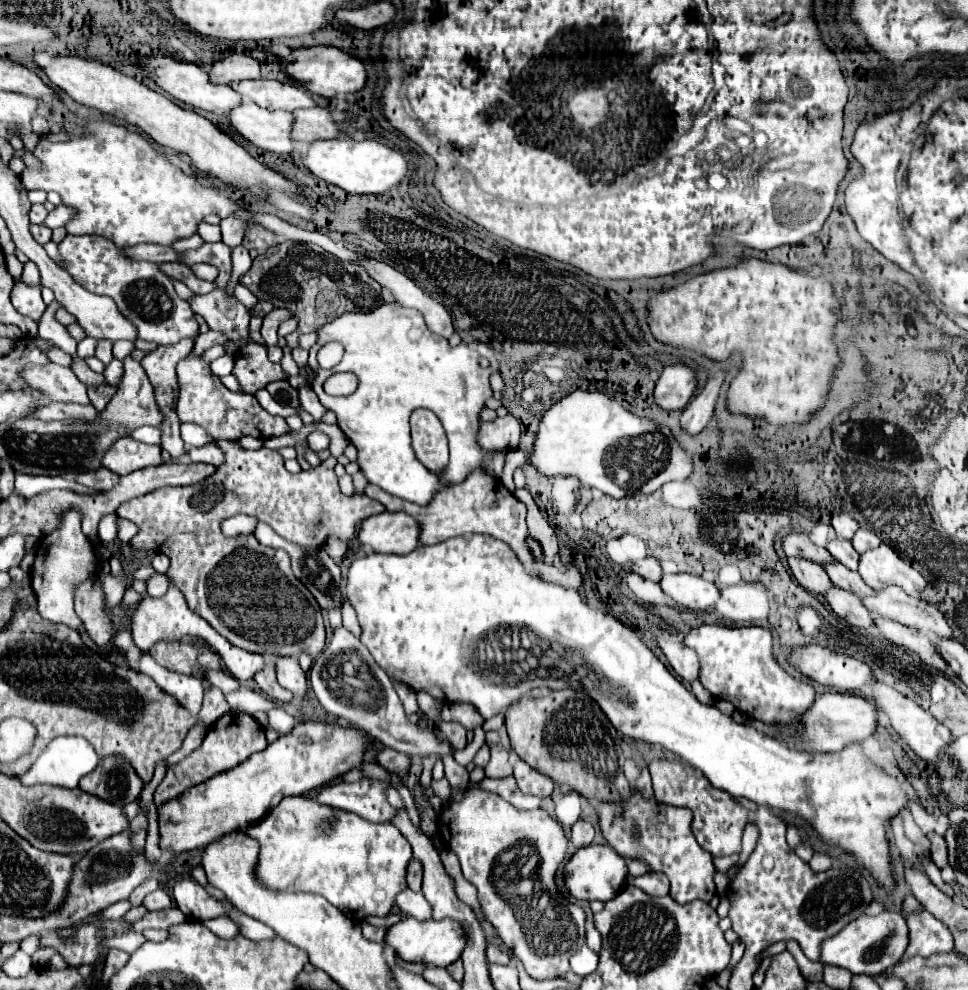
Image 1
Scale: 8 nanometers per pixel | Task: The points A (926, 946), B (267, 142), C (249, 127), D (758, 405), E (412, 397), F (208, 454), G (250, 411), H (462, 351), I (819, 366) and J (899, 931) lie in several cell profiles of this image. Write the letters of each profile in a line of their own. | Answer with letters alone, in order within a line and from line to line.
A
B C
D I
E H
F
G
J

